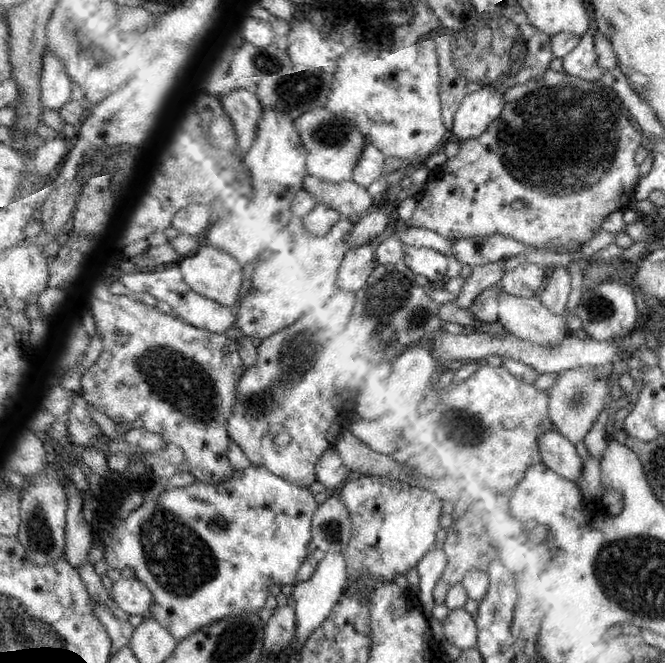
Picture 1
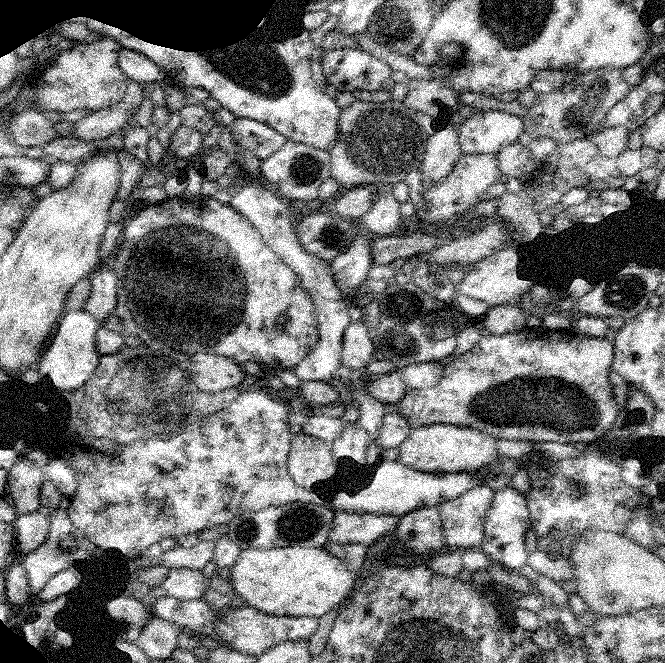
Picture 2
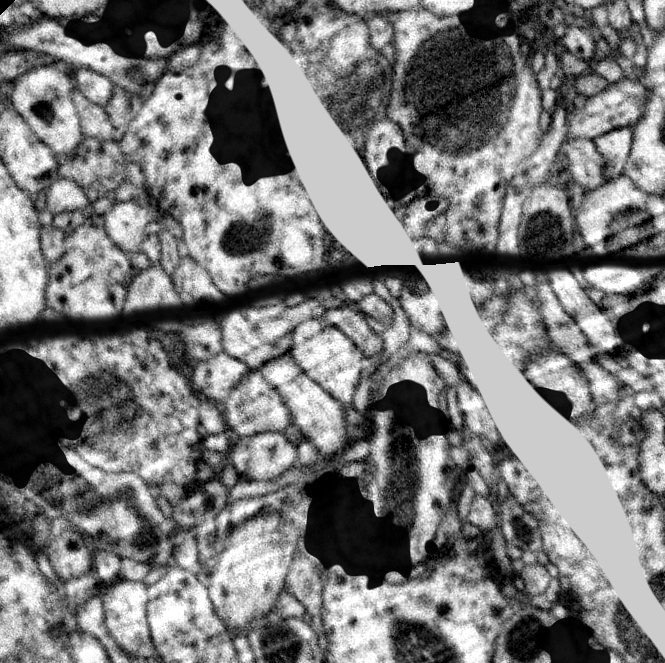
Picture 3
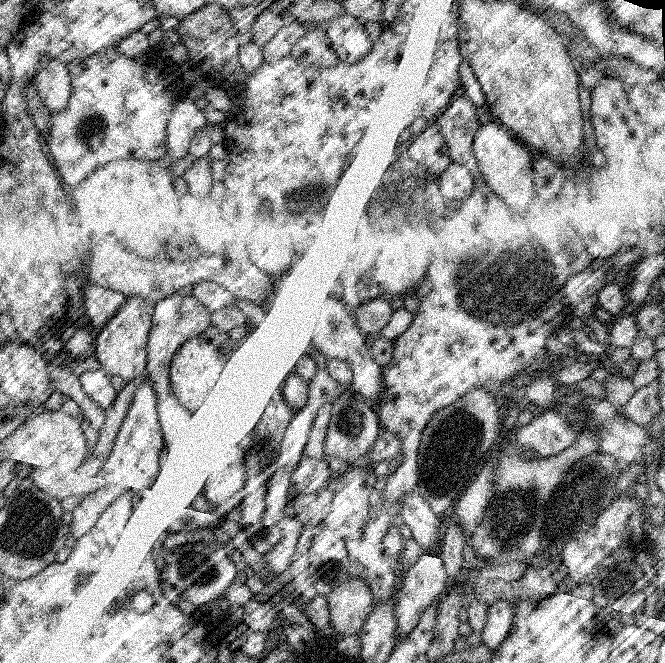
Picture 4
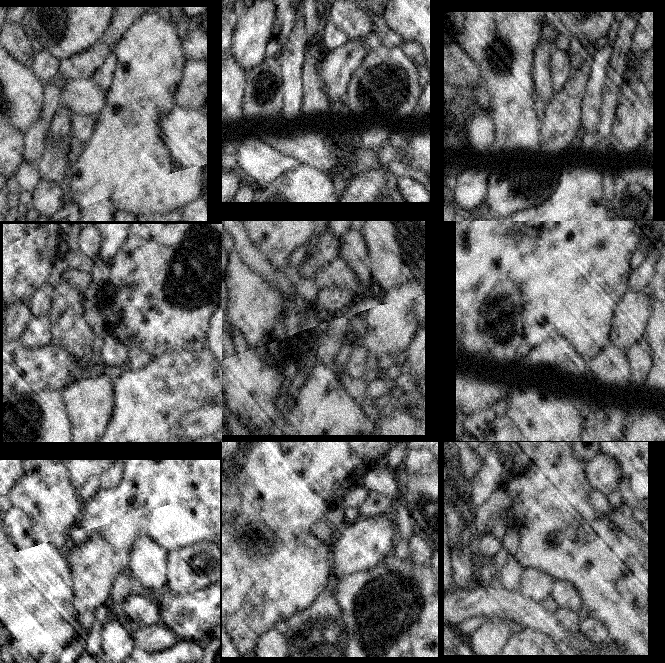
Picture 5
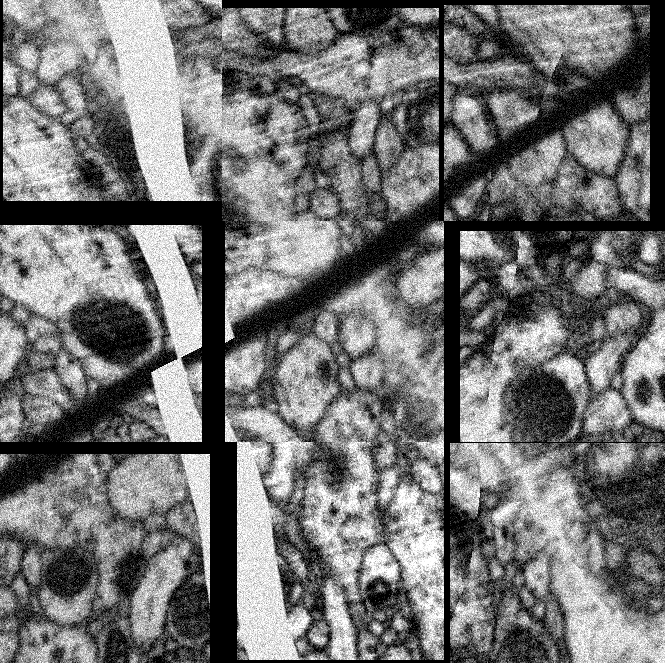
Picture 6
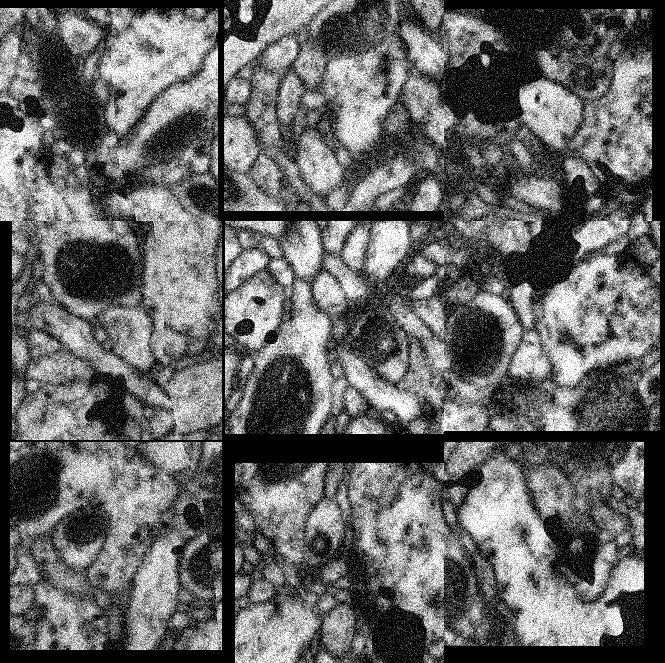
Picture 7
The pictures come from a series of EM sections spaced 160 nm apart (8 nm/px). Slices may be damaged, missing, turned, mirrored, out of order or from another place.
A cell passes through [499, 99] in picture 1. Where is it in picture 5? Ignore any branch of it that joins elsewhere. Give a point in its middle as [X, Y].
[362, 544]

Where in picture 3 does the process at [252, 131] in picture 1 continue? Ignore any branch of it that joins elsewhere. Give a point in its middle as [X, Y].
[254, 335]

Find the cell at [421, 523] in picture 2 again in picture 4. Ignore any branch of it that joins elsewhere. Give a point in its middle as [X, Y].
[102, 304]

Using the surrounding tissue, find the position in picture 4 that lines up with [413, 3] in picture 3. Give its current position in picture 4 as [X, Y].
[506, 192]

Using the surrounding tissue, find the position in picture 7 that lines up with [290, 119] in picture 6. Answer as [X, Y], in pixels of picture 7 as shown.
[206, 31]

